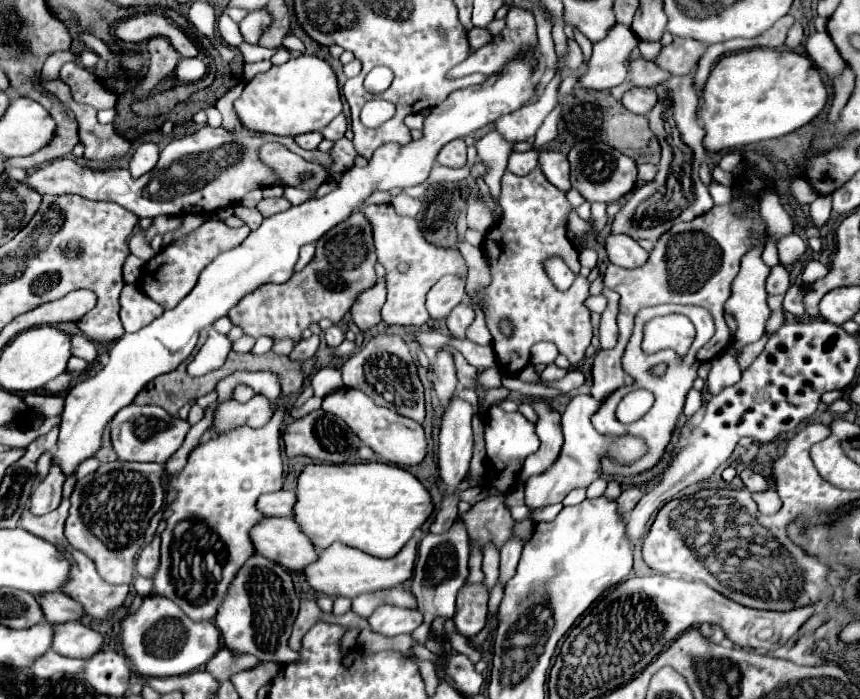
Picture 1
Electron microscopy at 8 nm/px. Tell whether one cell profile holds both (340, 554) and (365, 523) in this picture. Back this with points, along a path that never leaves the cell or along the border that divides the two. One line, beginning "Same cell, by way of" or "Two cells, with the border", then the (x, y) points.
Two cells, with the border (318, 551), (328, 548), (335, 542), (340, 542), (377, 558), (392, 558), (409, 542), (414, 533), (421, 529)

